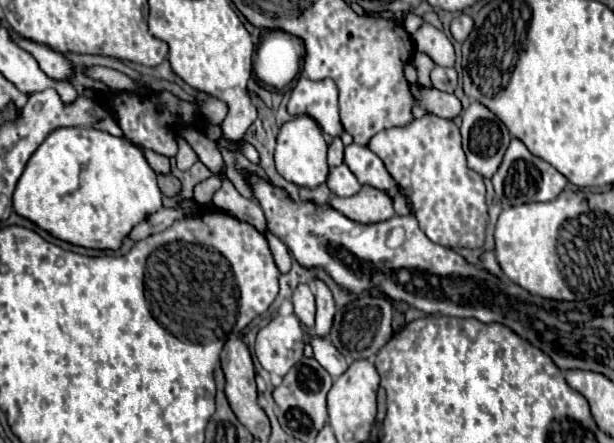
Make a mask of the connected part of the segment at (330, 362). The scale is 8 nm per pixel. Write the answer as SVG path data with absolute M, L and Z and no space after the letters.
M311 336L311 346L315 352L315 360L331 374L331 376L341 376L349 364L343 358L343 354L329 342L329 340L319 340L317 336Z

